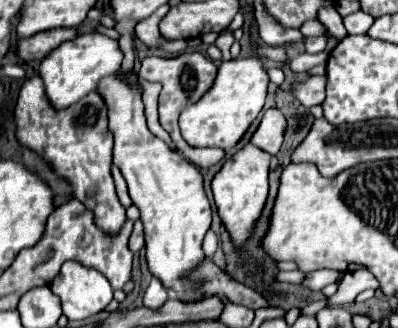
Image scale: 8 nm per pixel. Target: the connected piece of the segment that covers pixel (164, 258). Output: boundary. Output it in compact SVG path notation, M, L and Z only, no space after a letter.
M113 74L99 82L99 92L107 102L108 128L115 136L113 164L127 180L129 196L139 208L145 226L147 268L177 300L199 302L207 298L203 290L207 278L193 280L191 274L207 258L201 242L211 226L211 206L203 190L203 178L191 162L149 132L139 88L123 84Z

